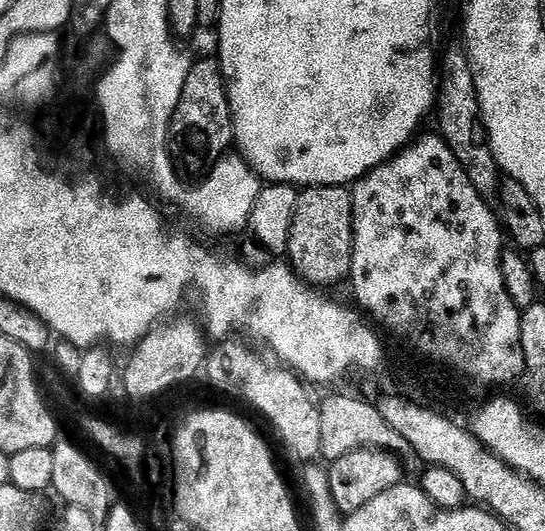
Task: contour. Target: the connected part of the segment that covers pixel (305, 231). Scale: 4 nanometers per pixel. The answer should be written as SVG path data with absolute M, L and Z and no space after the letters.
M307 187L298 194L285 257L295 273L308 283L335 285L350 278L353 200L347 192L343 187Z

